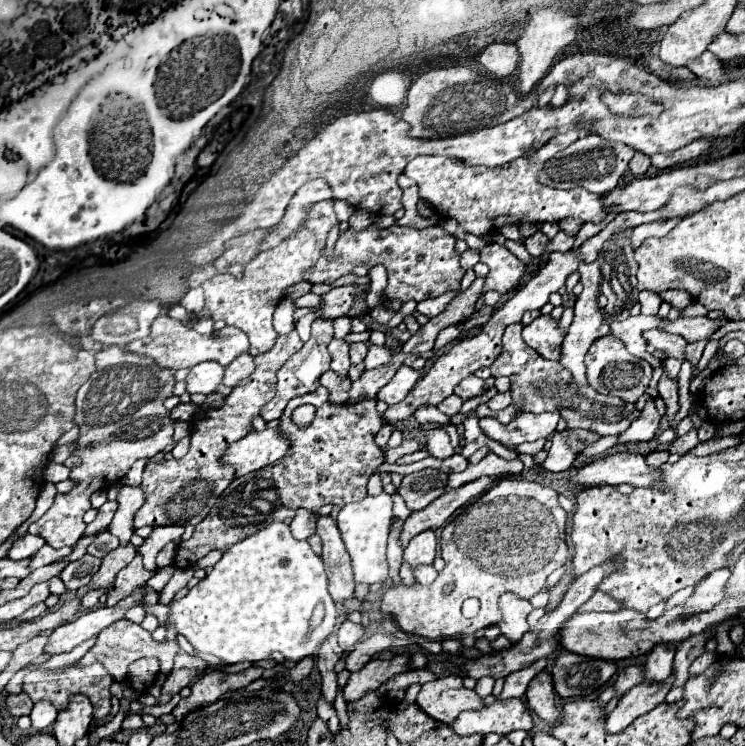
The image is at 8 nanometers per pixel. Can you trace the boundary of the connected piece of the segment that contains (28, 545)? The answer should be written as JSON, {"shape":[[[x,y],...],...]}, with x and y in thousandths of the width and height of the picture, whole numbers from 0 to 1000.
{"shape":[[[38,714],[38,717],[32,717],[32,720],[27,720],[27,723],[21,723],[21,725],[19,725],[19,731],[16,731],[16,736],[13,736],[11,747],[13,747],[13,749],[19,749],[19,752],[38,749],[38,747],[48,744],[48,739],[51,739],[54,733],[59,733],[59,723]]]}

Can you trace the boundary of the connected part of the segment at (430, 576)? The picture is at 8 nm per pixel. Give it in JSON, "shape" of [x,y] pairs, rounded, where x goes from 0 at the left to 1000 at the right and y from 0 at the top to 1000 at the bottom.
{"shape":[[[569,757],[569,760],[558,760],[556,763],[556,773],[558,773],[558,779],[564,782],[564,784],[569,784],[569,787],[574,787],[583,776],[585,776],[585,763],[580,760],[580,757]]]}

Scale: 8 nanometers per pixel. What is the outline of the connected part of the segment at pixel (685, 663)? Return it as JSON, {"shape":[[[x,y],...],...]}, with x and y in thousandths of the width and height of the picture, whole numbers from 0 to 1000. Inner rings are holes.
{"shape":[[[940,849],[910,865],[905,881],[905,921],[915,921],[923,913],[923,894],[940,875],[945,875],[948,859],[950,849]]]}

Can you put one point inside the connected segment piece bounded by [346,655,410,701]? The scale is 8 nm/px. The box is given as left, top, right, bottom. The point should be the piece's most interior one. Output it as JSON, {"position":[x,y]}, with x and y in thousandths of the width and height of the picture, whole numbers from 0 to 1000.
{"position":[507,899]}

